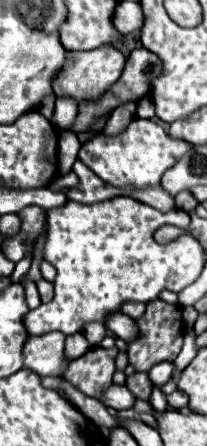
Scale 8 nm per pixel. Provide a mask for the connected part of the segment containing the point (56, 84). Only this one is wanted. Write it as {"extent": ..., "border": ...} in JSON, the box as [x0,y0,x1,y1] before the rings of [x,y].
{"extent":[52,46,126,102],"border":[[[100,46],[96,50],[90,50],[90,52],[70,52],[70,56],[64,60],[60,72],[56,72],[52,76],[52,90],[56,96],[72,96],[76,98],[78,102],[80,100],[96,100],[102,96],[102,92],[112,86],[118,78],[120,78],[120,72],[124,68],[124,62],[126,58],[122,56],[120,50],[116,50],[114,46]]]}

